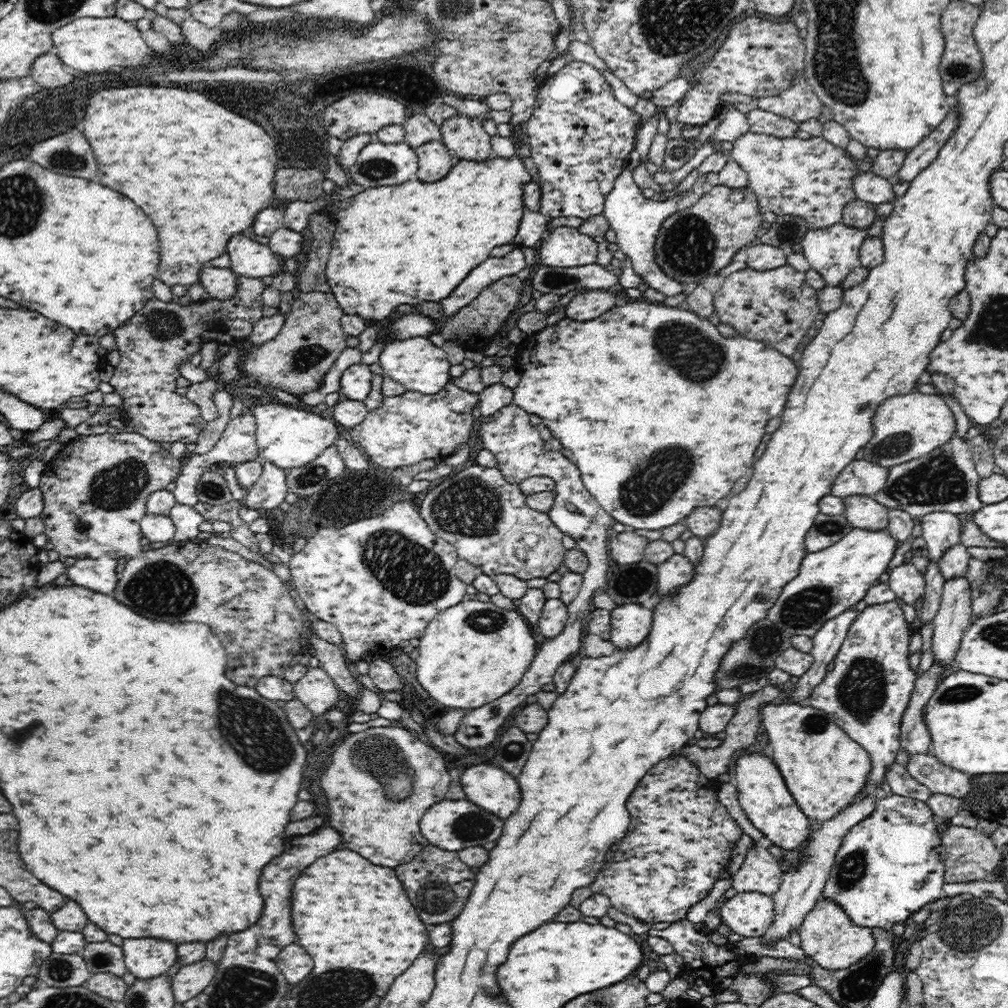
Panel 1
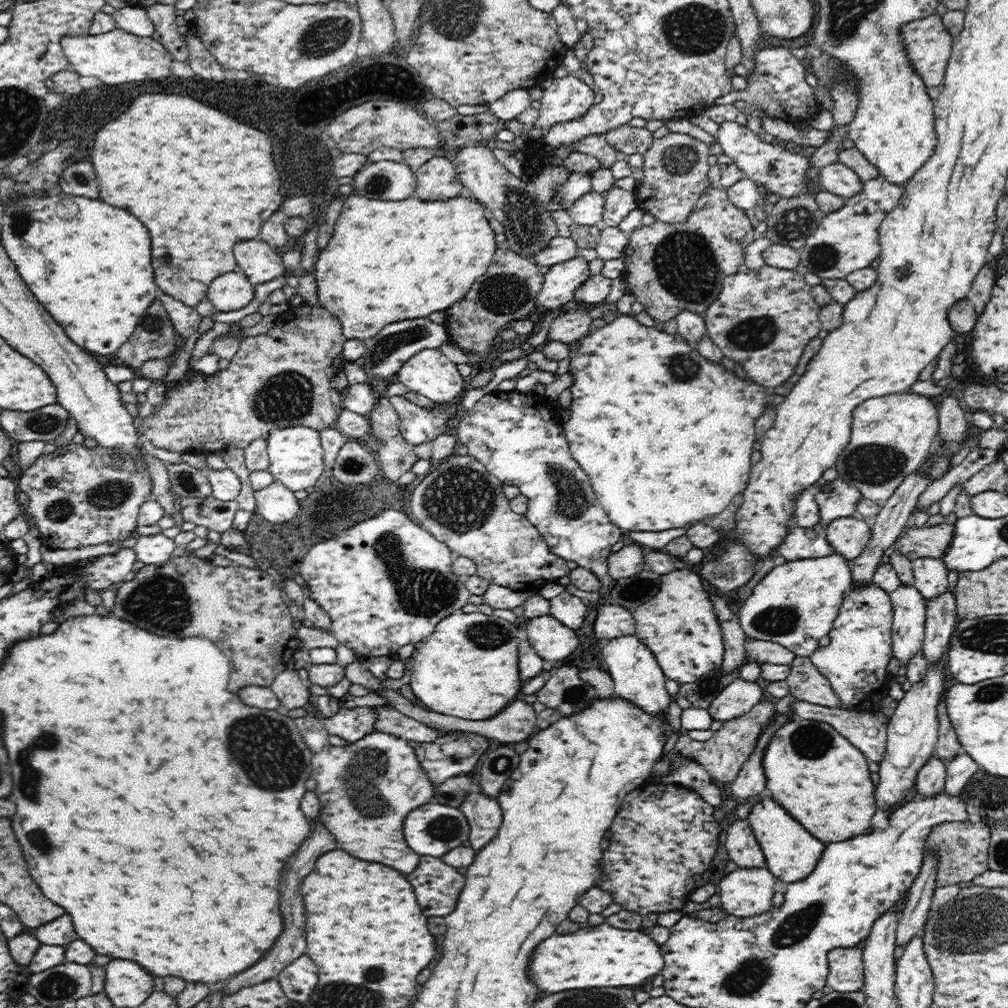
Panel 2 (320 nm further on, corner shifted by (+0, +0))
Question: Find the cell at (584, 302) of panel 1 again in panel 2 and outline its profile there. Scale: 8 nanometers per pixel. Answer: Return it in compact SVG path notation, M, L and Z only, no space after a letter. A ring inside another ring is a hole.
M588 312L564 313L551 322L546 342L562 342L564 344L575 343L589 334L592 326L592 318Z

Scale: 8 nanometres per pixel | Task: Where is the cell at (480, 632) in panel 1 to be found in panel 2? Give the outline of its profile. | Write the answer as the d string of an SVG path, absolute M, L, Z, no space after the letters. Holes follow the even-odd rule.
M456 612L443 618L436 625L435 631L424 641L424 646L416 649L412 655L410 688L416 695L418 704L438 714L468 720L484 720L499 713L516 698L521 697L524 682L518 675L519 648L526 641L523 623L510 623L498 616L482 613Z

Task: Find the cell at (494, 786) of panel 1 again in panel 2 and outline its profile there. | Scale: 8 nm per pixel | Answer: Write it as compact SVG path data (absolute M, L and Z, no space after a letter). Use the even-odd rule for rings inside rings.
M482 792L466 795L460 809L470 827L467 845L478 852L496 836L502 822L502 809L496 798Z

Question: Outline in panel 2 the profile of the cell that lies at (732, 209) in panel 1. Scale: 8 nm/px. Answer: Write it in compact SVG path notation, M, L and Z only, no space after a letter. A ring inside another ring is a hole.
M710 186L703 190L686 222L668 224L655 221L651 225L634 229L628 246L620 256L624 263L621 276L628 283L629 293L644 305L645 312L654 319L655 325L674 320L680 312L696 313L703 318L720 294L724 278L743 269L745 248L754 238L746 212L730 202L726 190Z

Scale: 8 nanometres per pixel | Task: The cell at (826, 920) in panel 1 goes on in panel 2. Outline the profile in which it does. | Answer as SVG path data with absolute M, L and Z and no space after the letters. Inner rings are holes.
M857 947L834 949L827 954L827 986L841 994L862 991L865 983L863 952Z

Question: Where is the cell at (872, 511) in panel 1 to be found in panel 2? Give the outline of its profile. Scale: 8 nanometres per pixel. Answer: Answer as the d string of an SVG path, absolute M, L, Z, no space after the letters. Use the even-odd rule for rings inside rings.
M840 518L825 529L827 542L832 546L833 553L846 561L860 557L871 540L870 528L862 518Z

